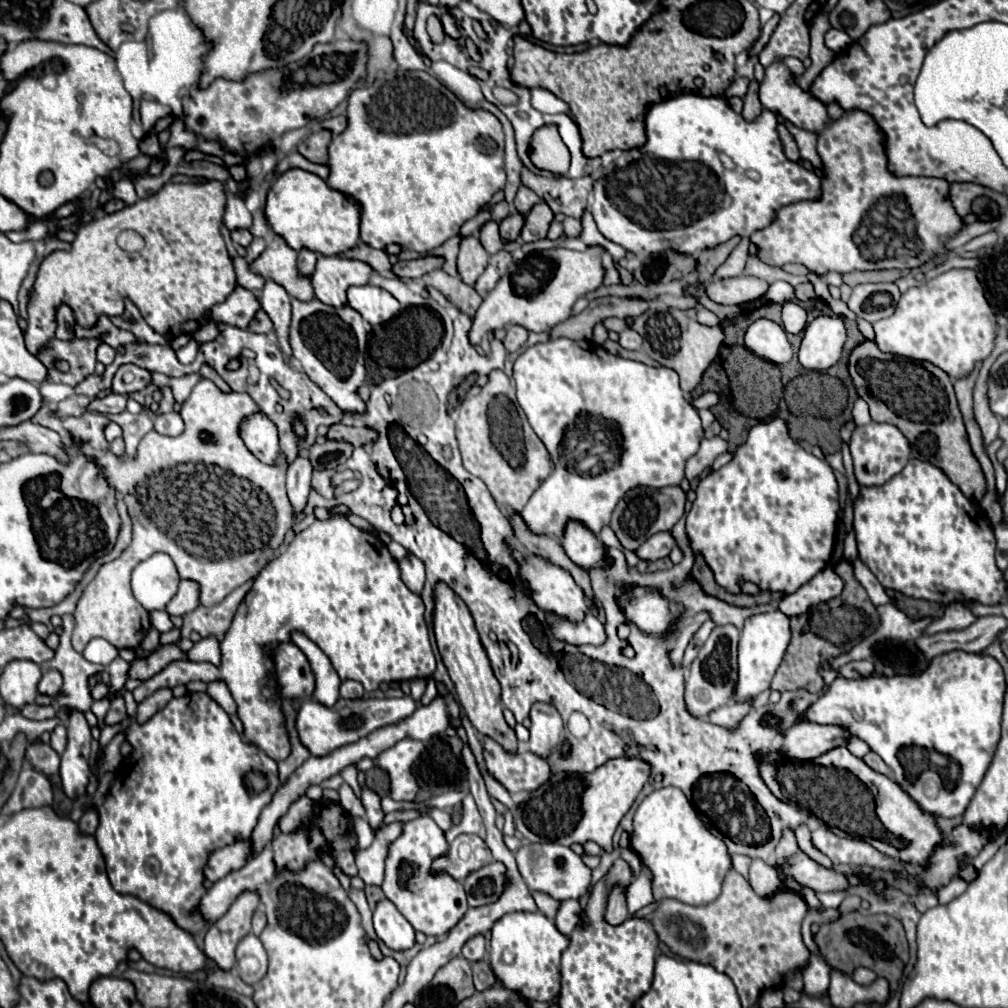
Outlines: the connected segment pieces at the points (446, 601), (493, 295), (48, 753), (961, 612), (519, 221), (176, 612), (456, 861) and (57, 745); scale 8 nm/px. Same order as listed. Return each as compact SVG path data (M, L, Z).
M436 586L436 610L434 610L434 634L436 644L442 656L442 662L448 668L448 674L456 686L458 700L462 698L462 708L470 718L472 726L480 732L496 740L506 752L518 750L518 740L514 728L510 728L502 716L502 700L500 700L500 682L496 680L492 666L488 664L488 656L484 646L480 644L480 636L474 628L474 620L470 616L468 606L446 586Z
M550 248L542 252L532 252L522 262L512 264L478 308L472 322L470 344L478 346L480 338L486 332L504 328L506 324L518 324L530 332L546 332L552 330L556 324L568 320L572 304L580 296L596 290L602 284L602 254L602 248L588 248L586 252Z
M32 744L26 750L26 760L42 770L44 774L58 774L60 772L60 756L48 744Z
M954 602L946 606L946 612L942 618L934 620L928 628L926 634L936 634L936 632L946 632L946 630L962 630L970 626L976 620L976 616L970 612L968 604L964 602Z
M514 212L508 218L500 222L500 236L504 242L514 242L520 236L520 230L524 226L524 214Z
M182 580L176 596L168 602L166 612L170 616L184 616L194 608L198 608L198 586L192 580Z
M460 834L448 848L448 856L438 858L434 870L446 870L452 878L464 880L472 870L478 870L492 862L492 852L482 838L474 834Z
M56 726L56 728L52 730L50 746L52 746L58 754L64 752L64 748L66 748L66 728L64 728L64 726Z

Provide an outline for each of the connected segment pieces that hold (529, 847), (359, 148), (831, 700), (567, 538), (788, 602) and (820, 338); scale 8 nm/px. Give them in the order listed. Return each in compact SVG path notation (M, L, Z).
M524 842L522 848L516 852L516 862L518 862L518 870L530 890L544 892L556 900L568 900L568 898L578 900L590 892L592 870L568 846L562 846L556 842L546 842L546 844Z
M394 70L386 74L384 78L378 78L368 88L356 88L348 96L348 126L340 136L334 136L328 146L328 168L330 176L326 178L326 184L332 190L338 190L342 194L348 194L358 206L360 206L360 242L372 246L372 248L386 248L388 244L398 244L406 250L414 250L420 254L426 254L440 244L444 244L448 238L460 234L460 226L474 218L506 184L506 172L504 172L504 132L502 124L496 116L492 116L486 110L470 110L466 108L444 84L440 84L434 76L428 72L416 72L416 70Z
M946 652L930 660L926 670L918 674L904 676L868 676L858 680L848 680L838 676L830 688L810 704L800 720L816 724L838 724L848 728L854 736L864 740L892 770L892 778L904 792L932 816L954 818L960 816L968 802L972 800L978 784L988 770L994 748L1000 740L1000 716L1002 698L1006 690L1006 680L1002 666L988 654L968 654L968 652Z
M568 522L562 538L562 546L566 554L572 558L572 562L584 569L606 564L604 550L596 542L596 536L590 534L586 527L578 522Z
M828 566L824 572L818 572L808 584L798 588L794 594L788 594L780 600L780 610L786 616L804 614L810 606L816 606L820 602L826 602L830 598L836 598L842 592L842 578Z
M818 316L804 330L800 344L800 364L808 370L828 370L842 354L846 342L846 328L838 316Z

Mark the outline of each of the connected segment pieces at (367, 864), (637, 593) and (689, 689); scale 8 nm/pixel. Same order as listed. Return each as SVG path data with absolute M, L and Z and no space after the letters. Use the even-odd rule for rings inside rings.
M400 822L388 824L382 830L376 832L376 838L374 838L370 848L356 852L358 876L364 880L364 884L374 884L374 886L382 884L382 878L384 878L384 858L386 858L386 852L388 852L388 844L400 832L402 832L402 824Z
M636 588L632 594L626 594L620 604L624 606L628 622L634 622L648 634L664 634L674 618L668 600L654 590Z
M716 626L710 634L710 638L704 642L702 650L694 658L694 662L688 668L686 674L686 690L684 690L684 702L688 712L696 718L708 718L710 712L718 710L720 706L728 704L732 700L732 688L736 688L736 652L738 652L738 638L740 630L734 626Z

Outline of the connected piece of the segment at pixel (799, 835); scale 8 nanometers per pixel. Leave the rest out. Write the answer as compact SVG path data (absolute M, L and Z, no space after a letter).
M801 824L795 829L795 835L799 848L814 861L819 863L824 862L824 867L832 868L831 860L818 849L816 849L811 843L811 832L807 826L807 824Z

